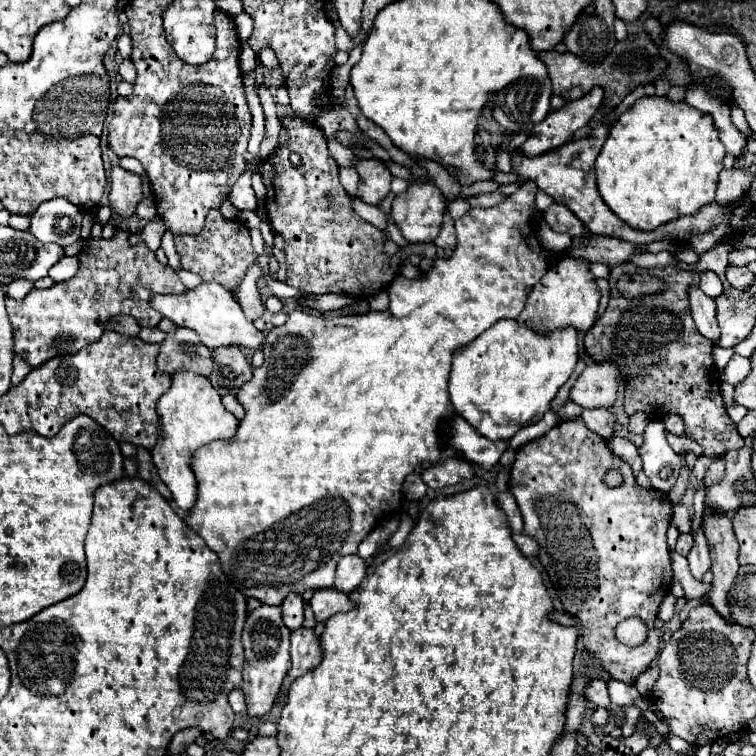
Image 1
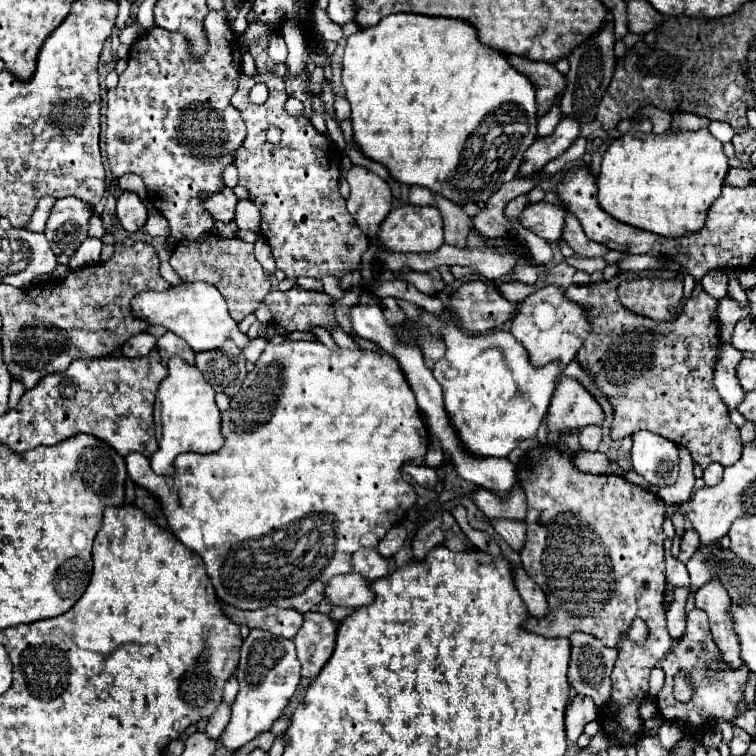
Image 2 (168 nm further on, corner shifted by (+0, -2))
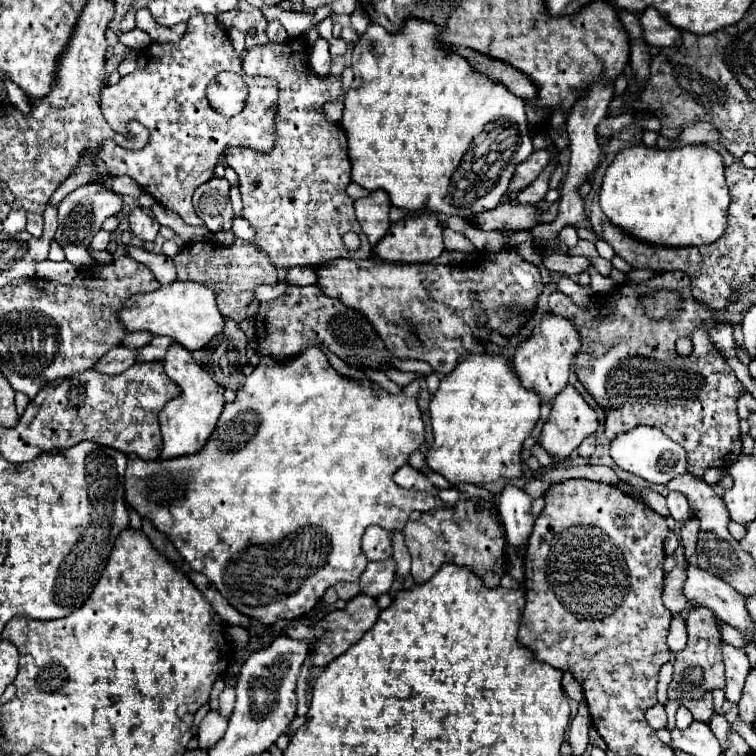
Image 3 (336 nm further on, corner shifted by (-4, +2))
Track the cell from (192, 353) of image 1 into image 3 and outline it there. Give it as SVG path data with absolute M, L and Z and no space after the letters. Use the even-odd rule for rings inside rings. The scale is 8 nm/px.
M153 338L149 344L137 350L137 362L155 362L165 356L165 350L169 348L173 340L171 338Z

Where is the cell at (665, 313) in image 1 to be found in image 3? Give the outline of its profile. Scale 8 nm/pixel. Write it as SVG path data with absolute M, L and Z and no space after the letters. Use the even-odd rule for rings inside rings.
M675 271L675 275L674 272L667 272L667 274L665 272L655 275L651 280L641 282L641 284L623 284L623 286L615 286L611 294L607 294L607 296L595 296L591 308L579 308L579 306L575 306L573 300L571 300L569 296L565 296L563 292L553 292L553 294L549 296L549 306L551 306L551 314L553 314L553 316L565 316L567 320L571 320L573 326L577 328L579 336L581 336L581 348L579 348L579 352L575 354L575 374L577 374L579 382L585 386L585 390L587 390L587 392L595 398L595 402L605 410L605 432L607 432L607 438L609 438L609 440L613 440L617 434L621 434L621 432L625 432L625 430L633 430L633 428L639 426L639 424L643 424L643 426L657 426L657 428L661 428L665 434L669 434L669 438L673 438L677 444L681 444L681 446L685 448L685 452L687 452L687 472L691 472L691 474L697 476L697 478L701 478L703 472L705 472L707 468L729 468L729 466L739 458L739 454L741 454L741 432L739 432L739 416L737 416L737 398L739 398L745 390L743 390L743 384L741 384L741 382L737 380L737 376L733 374L731 366L717 354L715 346L711 344L711 340L709 340L709 336L707 336L707 332L705 332L707 326L711 324L711 314L709 314L709 310L705 310L705 306L697 306L697 302L693 302L690 280L683 272ZM661 289L677 291L682 296L683 306L681 306L681 310L679 310L675 316L655 320L655 318L651 318L651 316L645 314L645 308L641 306L639 300L641 300L641 296L649 296L649 294ZM681 336L689 336L689 338L693 340L693 354L687 356L687 358L683 358L683 356L673 356L673 358L671 358L671 354L673 354L673 350L675 350L675 340L681 338ZM655 390L681 390L683 400L679 400L679 404L677 404L677 402L673 402L673 398L663 398L663 402L661 402L661 398L655 398Z

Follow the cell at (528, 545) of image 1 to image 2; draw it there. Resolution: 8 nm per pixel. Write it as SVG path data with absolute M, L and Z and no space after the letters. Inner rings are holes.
M490 520L490 522L499 532L499 536L513 550L521 550L521 546L525 542L525 522L517 522L517 520Z

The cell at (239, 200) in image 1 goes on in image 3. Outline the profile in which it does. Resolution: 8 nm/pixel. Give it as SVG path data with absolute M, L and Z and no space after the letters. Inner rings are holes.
M211 178L201 184L193 194L193 206L211 232L231 230L231 202L229 202L231 184L225 178Z

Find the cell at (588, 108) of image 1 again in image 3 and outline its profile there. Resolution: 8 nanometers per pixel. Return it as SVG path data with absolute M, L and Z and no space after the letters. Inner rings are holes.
M547 150L533 152L525 162L521 162L515 168L515 174L513 174L511 182L509 182L509 188L507 188L505 196L509 196L511 192L521 192L523 188L527 188L541 174L541 170L549 164L549 160L551 160L551 154Z

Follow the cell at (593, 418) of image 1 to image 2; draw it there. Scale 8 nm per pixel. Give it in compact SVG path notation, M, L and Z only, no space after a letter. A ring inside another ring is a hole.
M585 426L585 428L579 432L581 448L587 450L587 452L597 452L597 448L599 448L599 444L601 444L601 438L603 438L601 426Z

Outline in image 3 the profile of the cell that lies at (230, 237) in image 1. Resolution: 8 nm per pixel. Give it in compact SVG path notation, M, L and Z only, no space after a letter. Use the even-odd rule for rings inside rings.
M235 240L233 246L219 246L217 242L199 242L193 246L185 246L175 258L177 280L191 280L205 284L215 292L217 308L223 316L233 318L235 322L245 320L245 310L253 300L253 290L259 284L277 284L279 272L269 262L269 256L259 250L255 244L245 240Z

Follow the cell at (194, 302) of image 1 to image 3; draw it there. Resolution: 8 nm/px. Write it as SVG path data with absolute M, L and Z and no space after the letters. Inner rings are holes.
M171 282L149 294L135 294L117 314L127 332L147 330L153 336L169 336L189 352L201 350L213 336L223 330L225 318L217 310L213 292L199 282Z

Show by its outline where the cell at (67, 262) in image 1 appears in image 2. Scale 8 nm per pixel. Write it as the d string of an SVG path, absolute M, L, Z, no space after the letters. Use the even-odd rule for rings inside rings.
M87 238L81 242L77 252L69 258L69 270L81 270L85 266L97 264L101 256L101 246L103 242L99 238Z

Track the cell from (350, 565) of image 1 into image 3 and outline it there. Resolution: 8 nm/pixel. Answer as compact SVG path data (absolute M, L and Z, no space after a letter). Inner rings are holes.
M369 526L363 534L363 552L367 560L385 560L393 554L393 534L379 526Z

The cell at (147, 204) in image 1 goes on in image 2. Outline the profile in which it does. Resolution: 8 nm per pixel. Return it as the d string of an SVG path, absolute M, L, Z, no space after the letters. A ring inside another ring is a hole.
M149 208L149 216L145 222L145 230L151 236L169 236L169 226L165 222L165 218L161 218L161 214L155 208Z

